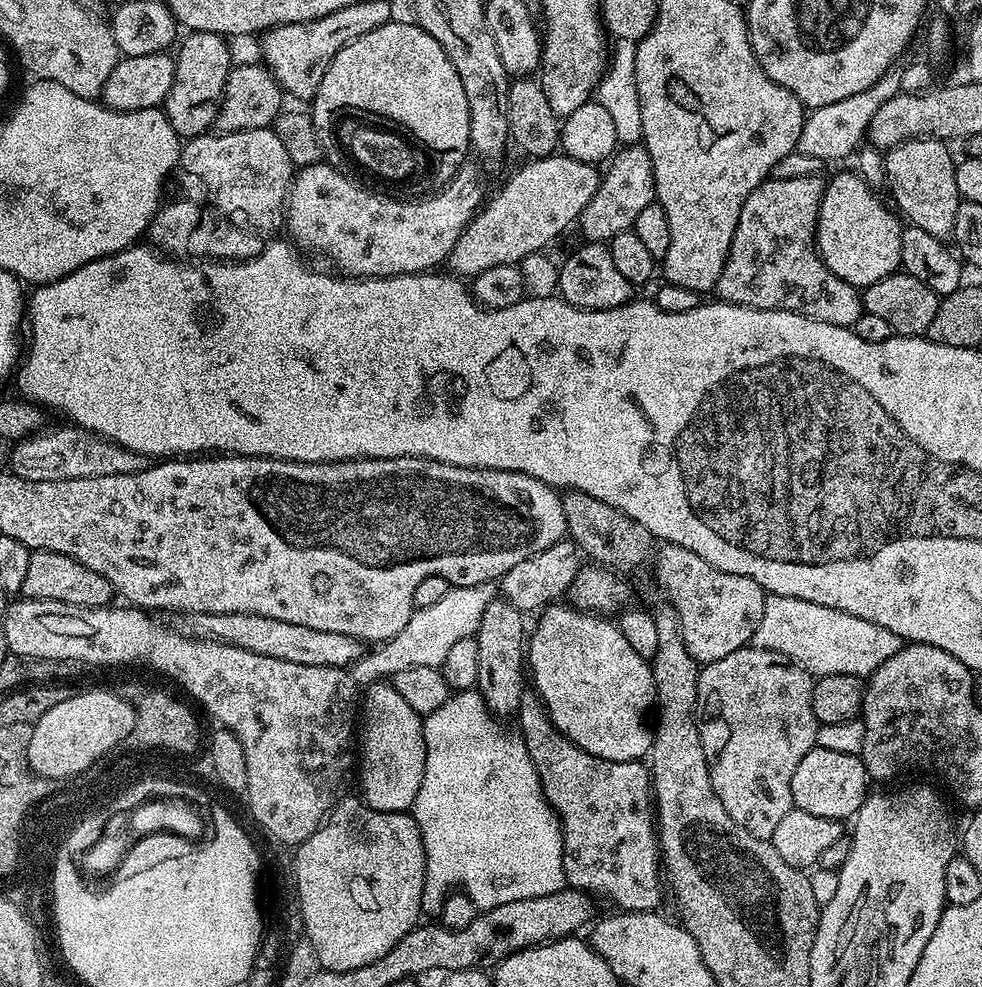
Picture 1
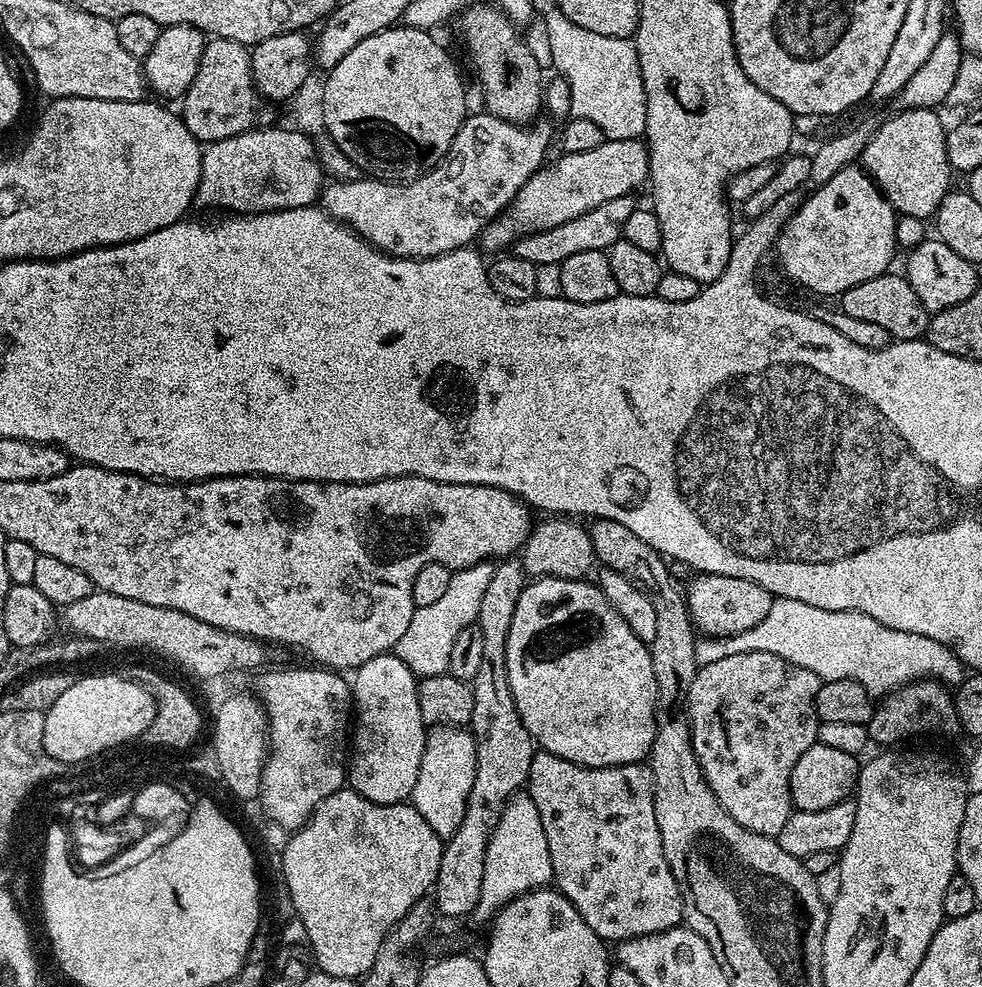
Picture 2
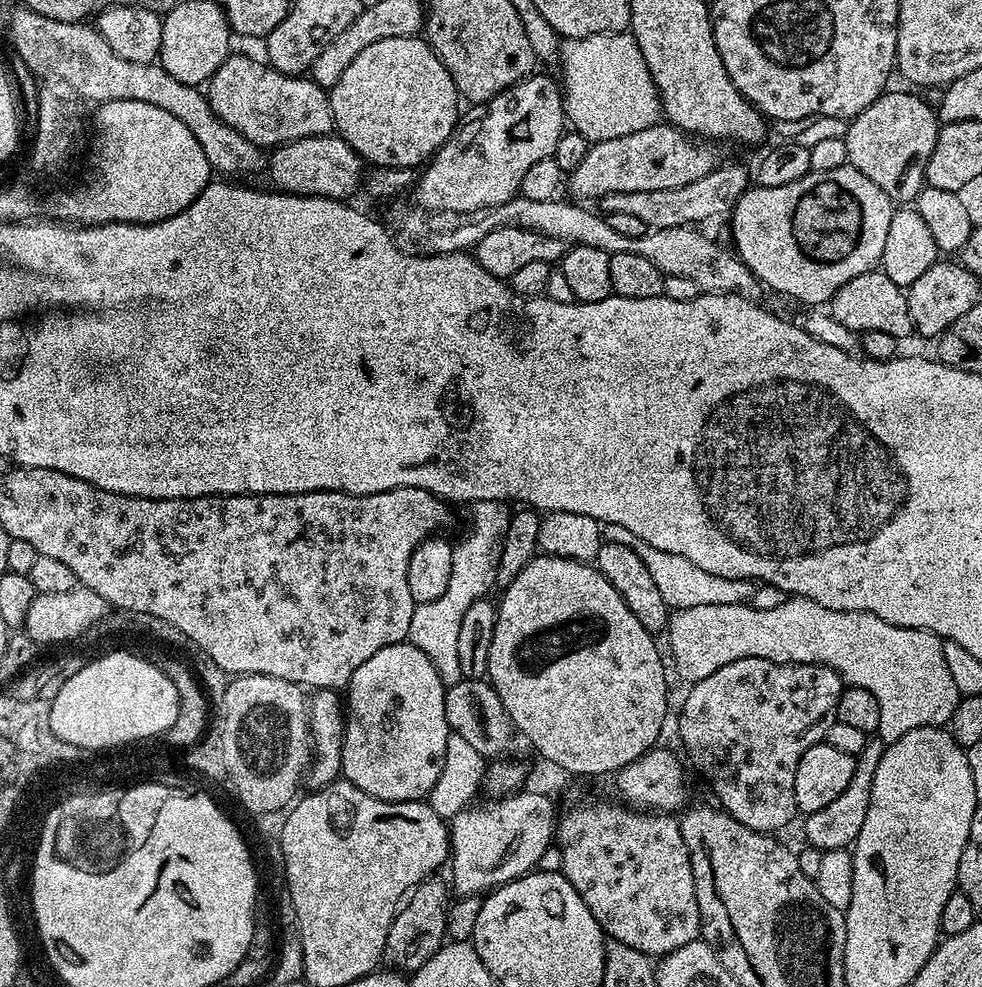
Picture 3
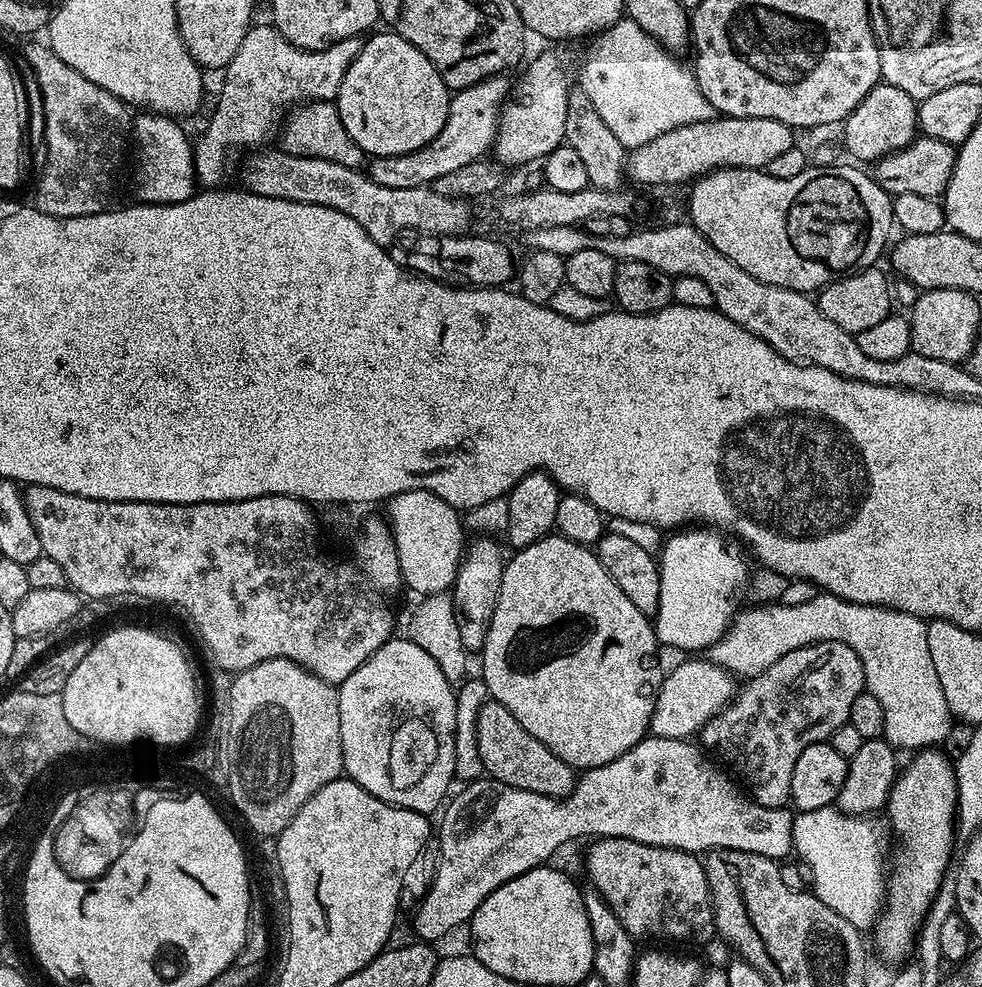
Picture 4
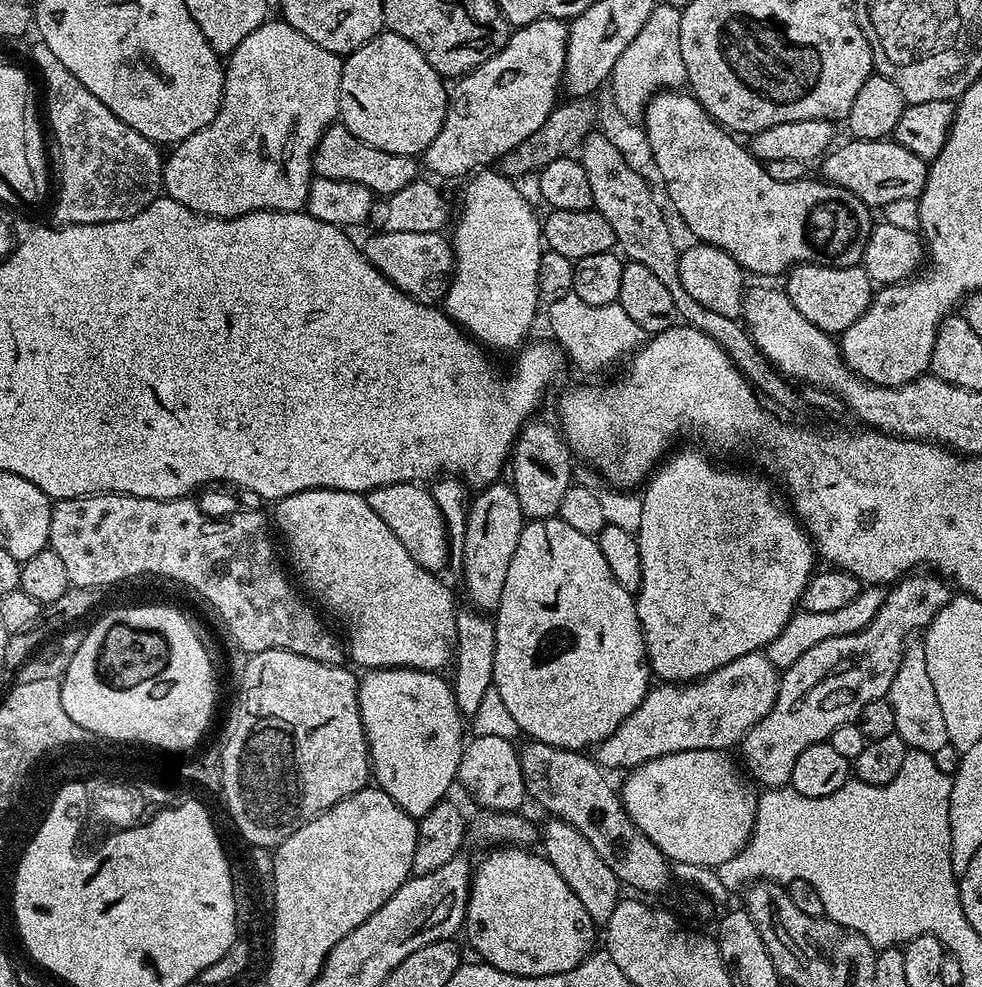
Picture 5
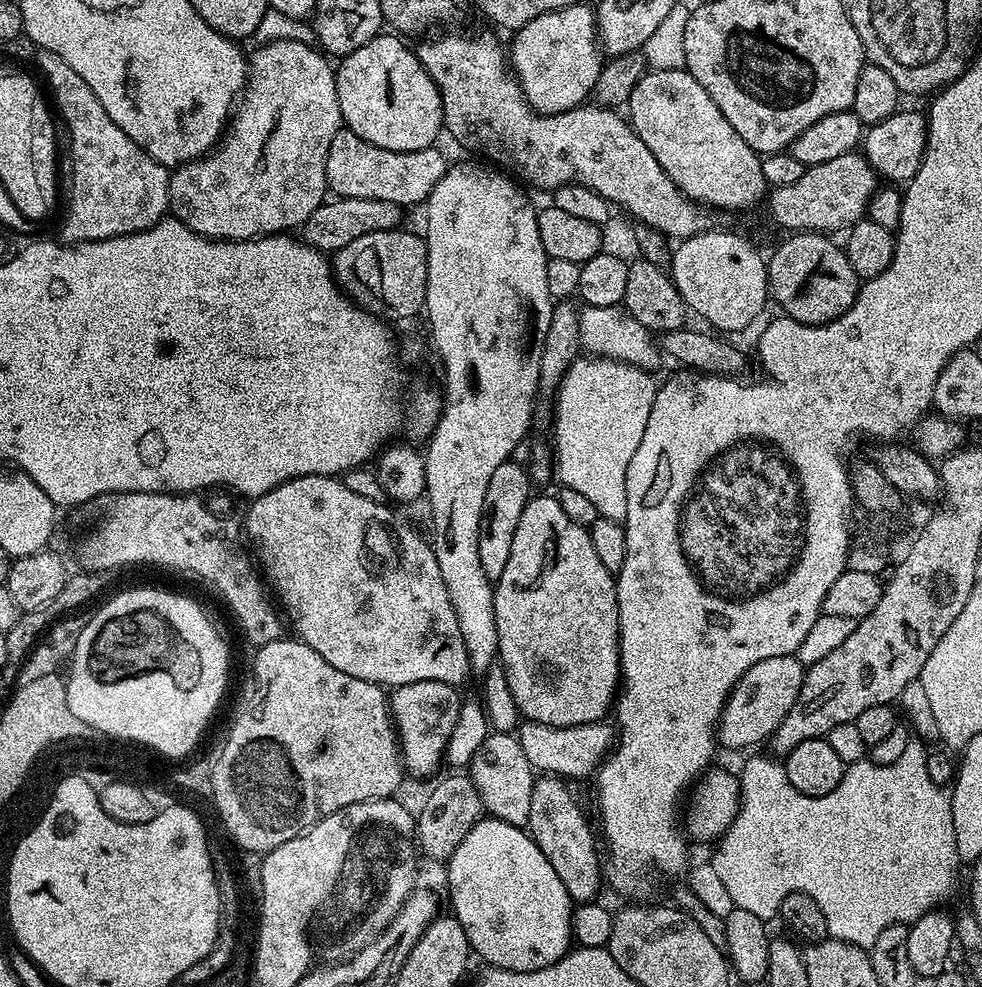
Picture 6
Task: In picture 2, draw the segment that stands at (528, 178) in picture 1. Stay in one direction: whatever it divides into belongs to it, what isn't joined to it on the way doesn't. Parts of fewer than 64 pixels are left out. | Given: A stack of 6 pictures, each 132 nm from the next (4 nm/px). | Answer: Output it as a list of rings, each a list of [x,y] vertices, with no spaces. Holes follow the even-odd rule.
[[[643,139],[639,140],[605,140],[602,146],[594,146],[594,150],[585,150],[582,154],[560,154],[551,164],[545,163],[525,182],[513,197],[510,210],[496,217],[491,224],[485,226],[478,237],[478,244],[485,253],[500,254],[507,246],[515,245],[522,236],[532,232],[544,232],[547,228],[562,226],[562,222],[570,222],[590,210],[594,206],[602,206],[602,202],[610,202],[610,198],[620,198],[635,193],[636,187],[642,185],[648,178],[648,146]]]

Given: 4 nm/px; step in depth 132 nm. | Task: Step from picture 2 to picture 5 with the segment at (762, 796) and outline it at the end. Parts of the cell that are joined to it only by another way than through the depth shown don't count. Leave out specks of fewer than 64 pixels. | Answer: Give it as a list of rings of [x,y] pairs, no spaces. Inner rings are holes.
[[[936,574],[905,575],[891,591],[885,595],[876,617],[861,632],[826,638],[818,642],[818,646],[810,646],[810,650],[806,650],[790,667],[780,672],[780,685],[772,708],[744,735],[738,745],[738,751],[744,755],[743,767],[757,785],[764,784],[760,786],[765,789],[791,785],[794,762],[798,762],[798,754],[802,754],[806,746],[825,743],[828,736],[838,730],[838,726],[859,721],[862,706],[885,699],[900,669],[900,660],[904,657],[906,641],[909,639],[907,636],[911,634],[912,628],[927,629],[934,614],[938,614],[938,610],[946,606],[946,602],[954,595],[949,581]]]

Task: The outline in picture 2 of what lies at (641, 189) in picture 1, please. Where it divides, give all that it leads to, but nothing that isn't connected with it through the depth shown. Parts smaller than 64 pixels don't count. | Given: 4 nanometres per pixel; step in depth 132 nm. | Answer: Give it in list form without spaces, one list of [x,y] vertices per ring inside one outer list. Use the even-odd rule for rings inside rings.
[[[629,194],[620,198],[610,198],[610,202],[602,202],[602,206],[594,206],[586,214],[574,218],[570,222],[562,222],[562,226],[547,228],[544,232],[532,232],[522,236],[514,245],[514,255],[526,258],[531,264],[558,264],[574,254],[582,254],[582,250],[607,250],[611,244],[622,239],[626,218],[634,214],[638,206],[635,195]]]

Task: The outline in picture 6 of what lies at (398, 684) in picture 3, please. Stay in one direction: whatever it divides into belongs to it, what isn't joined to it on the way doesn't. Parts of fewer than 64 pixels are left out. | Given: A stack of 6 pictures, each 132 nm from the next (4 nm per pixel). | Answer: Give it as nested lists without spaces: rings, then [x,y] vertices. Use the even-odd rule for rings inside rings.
[[[414,682],[391,689],[390,711],[400,745],[402,767],[409,777],[428,776],[445,759],[450,734],[460,720],[462,696],[450,684]]]

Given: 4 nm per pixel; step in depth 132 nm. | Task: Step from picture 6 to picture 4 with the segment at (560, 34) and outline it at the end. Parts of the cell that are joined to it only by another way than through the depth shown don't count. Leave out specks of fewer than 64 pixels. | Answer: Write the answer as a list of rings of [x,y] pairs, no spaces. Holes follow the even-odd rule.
[[[504,74],[491,76],[474,86],[459,89],[449,99],[446,126],[442,126],[442,130],[438,130],[438,134],[430,143],[410,154],[371,157],[366,164],[368,177],[380,186],[388,186],[391,189],[426,188],[432,184],[434,179],[441,177],[442,174],[453,173],[454,170],[459,170],[462,166],[470,166],[470,162],[485,159],[493,151],[496,134],[500,131],[500,114],[510,96],[510,80],[508,84],[508,78]]]

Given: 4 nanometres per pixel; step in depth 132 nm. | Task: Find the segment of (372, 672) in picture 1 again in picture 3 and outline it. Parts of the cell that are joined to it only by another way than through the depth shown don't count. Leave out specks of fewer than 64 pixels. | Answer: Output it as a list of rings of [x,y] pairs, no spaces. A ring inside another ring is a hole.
[[[478,500],[471,508],[472,529],[468,537],[452,549],[450,582],[446,591],[439,598],[434,598],[434,602],[417,604],[408,631],[408,640],[426,654],[445,686],[454,685],[462,679],[458,666],[458,630],[462,626],[462,617],[470,606],[474,606],[474,602],[485,599],[488,591],[494,588],[502,542],[512,521],[509,505],[503,500]]]

